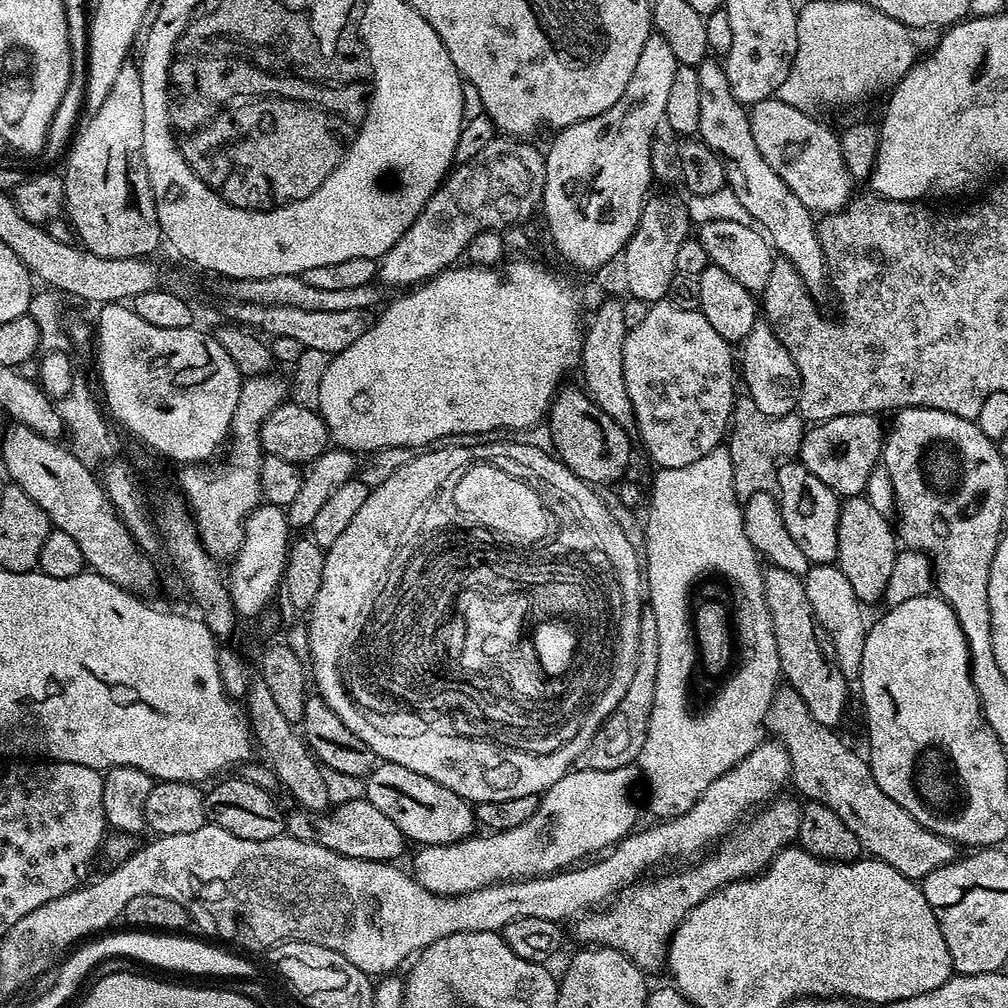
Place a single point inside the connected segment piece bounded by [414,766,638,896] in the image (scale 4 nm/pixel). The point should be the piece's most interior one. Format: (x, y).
(587, 810)

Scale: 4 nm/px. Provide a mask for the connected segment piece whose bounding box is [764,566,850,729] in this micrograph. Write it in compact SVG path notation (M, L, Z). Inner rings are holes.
M768 566L764 568L764 597L774 626L774 642L778 646L780 671L787 687L794 689L806 702L806 710L814 722L839 729L840 719L848 708L850 680L843 676L835 660L834 646L814 616L810 601L806 598L804 581L789 570Z

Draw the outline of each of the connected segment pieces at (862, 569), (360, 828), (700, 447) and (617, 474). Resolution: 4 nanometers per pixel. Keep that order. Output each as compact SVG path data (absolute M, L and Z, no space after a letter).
M867 496L847 497L841 503L840 517L838 518L838 565L841 572L846 574L847 581L850 582L854 594L865 605L872 604L875 600L879 601L883 592L886 590L886 582L890 582L890 573L894 571L894 558L898 551L898 536L890 523L889 517L878 514L874 506L870 506Z
M366 798L337 804L331 810L322 812L313 812L299 806L293 807L293 809L293 812L289 811L286 816L287 835L298 838L302 842L314 842L318 846L326 846L326 850L334 850L346 858L358 858L359 860L386 864L399 861L398 858L406 847L402 830L398 830L398 826L394 826L394 822L390 822L390 818L386 818L386 814L382 814L382 810L378 810L378 806L374 806Z
M667 302L651 305L646 318L626 334L622 374L626 376L626 394L630 394L636 419L634 432L640 435L640 444L657 469L690 466L690 462L698 462L698 458L706 458L710 450L721 447L738 395L738 368L734 363L733 345L706 322L699 310L678 310L678 306Z
M570 384L561 387L552 400L546 417L546 423L551 431L551 440L555 455L559 457L568 469L574 471L574 474L582 478L583 481L593 486L601 486L600 484L610 484L614 481L614 483L617 483L625 477L623 474L632 454L628 438L629 433L627 429L618 426L605 411L588 397L581 387L576 386L574 388Z

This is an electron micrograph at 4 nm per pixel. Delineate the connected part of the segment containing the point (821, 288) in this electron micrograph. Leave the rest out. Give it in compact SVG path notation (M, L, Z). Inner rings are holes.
M716 58L701 60L696 73L698 74L698 140L720 157L724 164L726 186L732 191L734 198L742 202L742 207L748 211L749 217L766 233L773 249L796 267L797 274L808 287L808 293L813 300L823 301L823 296L829 295L830 281L828 267L822 254L822 242L816 233L817 221L814 219L814 213L806 206L802 206L802 202L798 202L798 194L794 194L794 190L790 190L790 186L786 186L786 182L782 182L782 178L778 178L774 170L770 170L766 158L762 158L762 153L754 143L754 134L750 130L749 109L736 101L734 94L731 93L723 63Z

